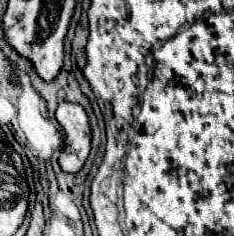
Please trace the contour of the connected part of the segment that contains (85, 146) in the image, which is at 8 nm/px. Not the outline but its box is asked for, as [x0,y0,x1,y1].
[56,102,90,174]

